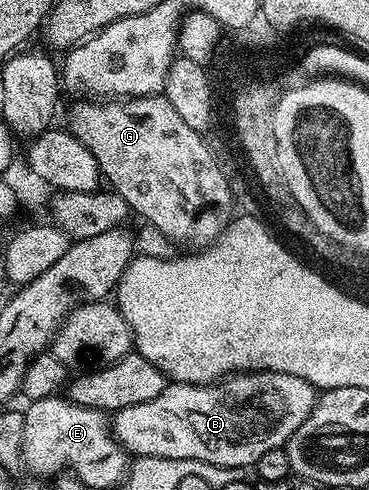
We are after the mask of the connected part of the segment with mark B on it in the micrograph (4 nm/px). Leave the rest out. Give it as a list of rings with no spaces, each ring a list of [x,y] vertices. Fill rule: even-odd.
[[[241,370],[222,376],[218,380],[213,380],[210,384],[182,384],[172,382],[164,388],[162,394],[158,394],[158,398],[150,398],[150,402],[131,404],[115,413],[114,435],[120,441],[120,446],[125,452],[139,457],[157,456],[158,458],[166,459],[197,459],[198,462],[213,463],[214,466],[242,467],[247,469],[249,466],[254,466],[258,462],[258,458],[262,458],[262,454],[266,454],[266,450],[284,448],[288,443],[288,439],[294,434],[294,430],[298,430],[298,426],[302,426],[302,422],[311,414],[317,399],[318,389],[313,384],[306,382],[302,378],[298,378],[294,374],[286,374],[285,372]]]

